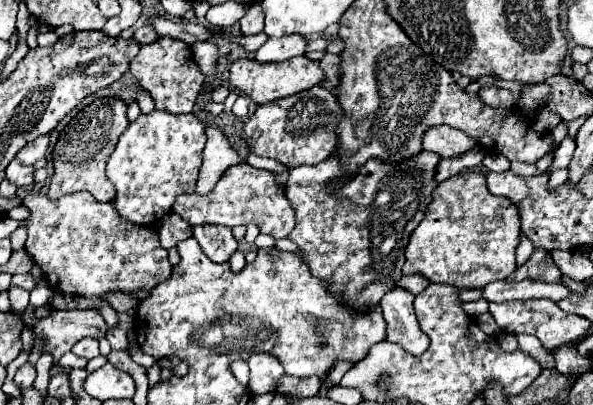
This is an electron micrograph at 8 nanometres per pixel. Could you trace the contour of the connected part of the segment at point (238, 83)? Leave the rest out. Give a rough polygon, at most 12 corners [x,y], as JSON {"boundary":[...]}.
{"boundary":[[298,56],[230,64],[230,86],[256,104],[322,82],[318,62]]}

